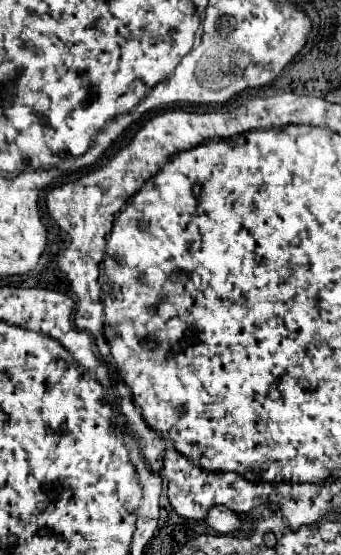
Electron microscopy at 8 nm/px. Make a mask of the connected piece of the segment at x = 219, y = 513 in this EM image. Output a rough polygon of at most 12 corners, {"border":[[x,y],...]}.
{"border":[[213,506],[205,522],[219,534],[241,528],[241,518],[225,506]]}

